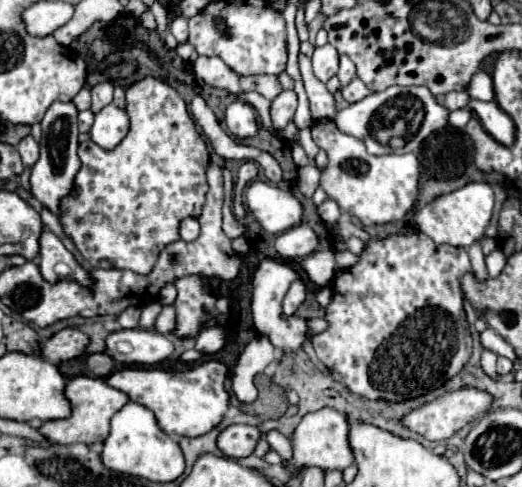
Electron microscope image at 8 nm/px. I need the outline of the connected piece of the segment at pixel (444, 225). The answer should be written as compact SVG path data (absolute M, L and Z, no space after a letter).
M470 183L454 193L436 197L424 209L416 213L416 225L422 233L426 233L434 243L446 243L454 247L470 247L474 241L484 237L484 231L492 219L494 209L494 191L488 183Z

